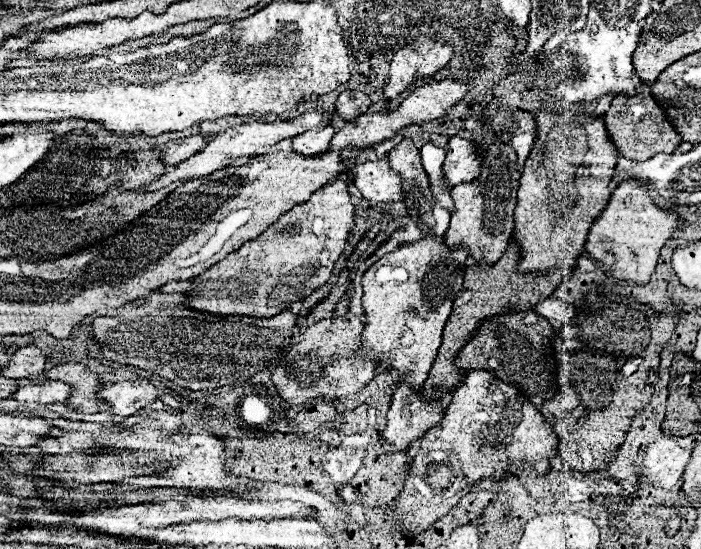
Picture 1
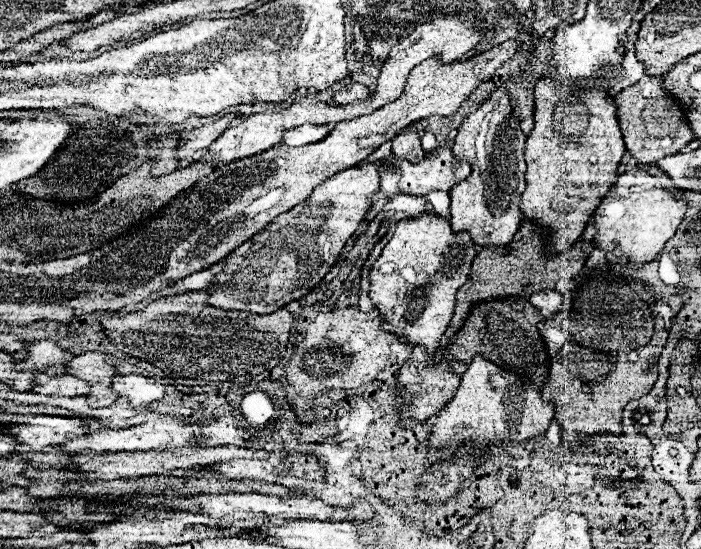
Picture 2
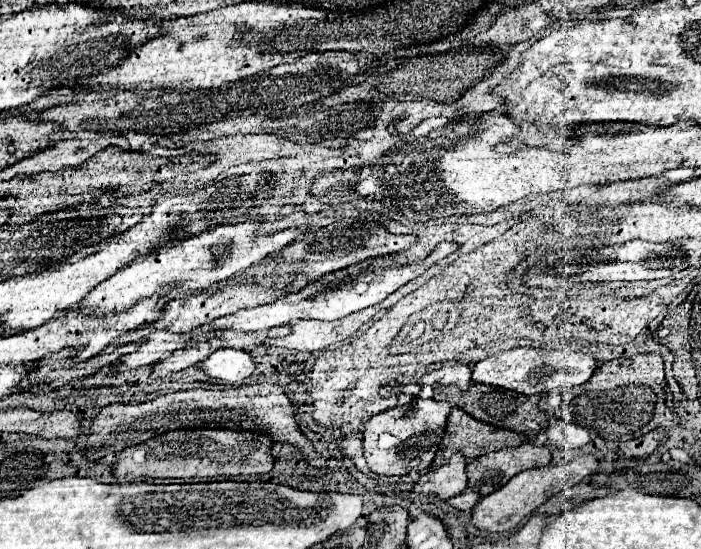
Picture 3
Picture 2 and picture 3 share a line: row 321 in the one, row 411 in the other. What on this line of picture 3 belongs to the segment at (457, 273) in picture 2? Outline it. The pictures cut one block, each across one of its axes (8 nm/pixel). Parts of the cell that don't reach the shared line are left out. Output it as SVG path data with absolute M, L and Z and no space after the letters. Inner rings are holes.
M414 398L412 402L408 402L404 406L396 406L392 410L372 416L364 424L364 432L362 432L364 458L370 466L370 470L376 474L384 474L384 476L390 476L390 474L400 476L400 474L408 474L412 470L416 470L416 472L426 470L432 464L432 460L440 448L440 440L444 436L444 428L446 428L450 410L452 410L452 406L448 402Z

